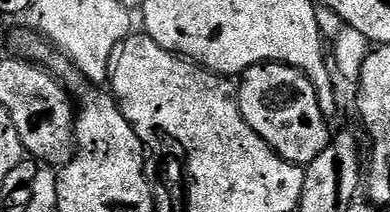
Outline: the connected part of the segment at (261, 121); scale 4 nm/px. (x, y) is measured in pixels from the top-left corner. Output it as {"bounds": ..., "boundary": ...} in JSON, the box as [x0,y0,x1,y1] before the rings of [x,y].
{"bounds":[238,63,330,165],"boundary":[[[260,63],[245,71],[238,83],[242,117],[286,161],[307,165],[326,149],[330,138],[329,120],[318,105],[312,82],[298,69],[285,63]]]}

